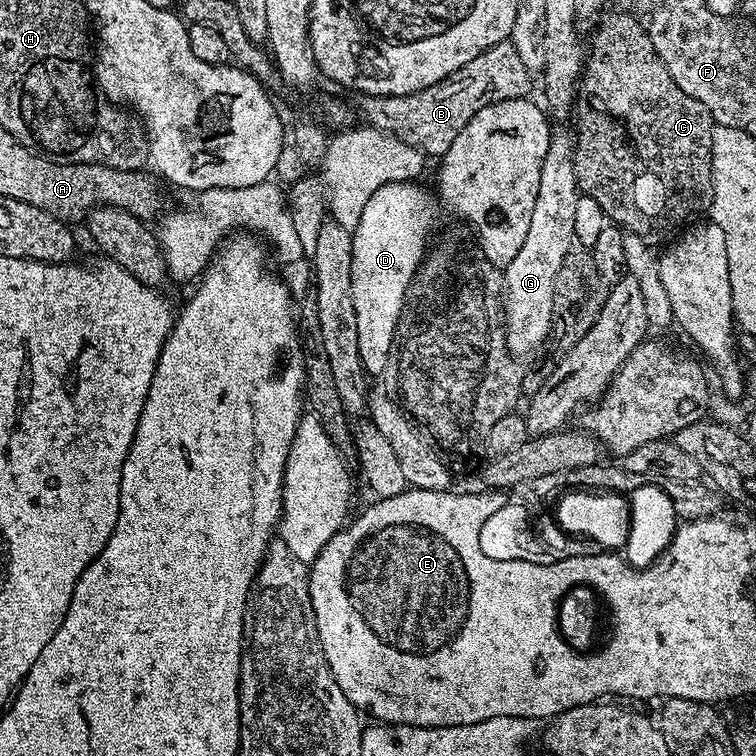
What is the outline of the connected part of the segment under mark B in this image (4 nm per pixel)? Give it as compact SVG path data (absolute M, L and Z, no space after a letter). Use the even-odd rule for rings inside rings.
M511 42L495 44L478 54L478 58L470 58L470 62L454 70L454 74L442 78L442 82L426 86L426 90L401 96L361 95L360 112L364 115L365 125L397 136L402 142L423 152L425 157L439 158L450 150L450 142L466 130L466 122L470 122L478 110L486 110L486 106L494 102L527 97L531 93L528 91L532 88L532 76Z

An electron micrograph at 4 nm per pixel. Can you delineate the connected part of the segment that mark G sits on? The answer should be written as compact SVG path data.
M560 131L553 135L542 162L542 178L538 178L538 198L534 198L534 214L526 242L510 262L503 265L504 326L508 349L517 358L543 345L549 339L554 323L549 317L549 304L554 298L554 278L562 262L574 248L574 209L581 193L576 183L576 157L571 135Z

